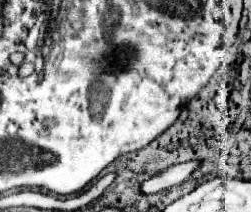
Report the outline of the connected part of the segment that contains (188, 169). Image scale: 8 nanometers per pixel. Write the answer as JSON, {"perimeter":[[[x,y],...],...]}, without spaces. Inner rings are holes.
{"perimeter":[[[185,162],[185,164],[169,166],[165,170],[157,172],[155,176],[143,180],[141,186],[139,186],[139,192],[143,192],[143,194],[155,194],[155,192],[171,188],[175,184],[181,184],[183,180],[187,180],[191,176],[191,172],[195,170],[195,166],[197,166],[197,162]]]}

